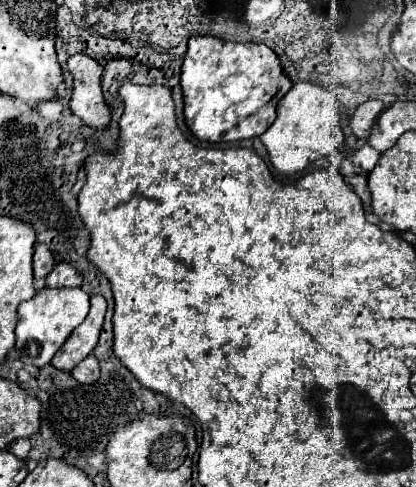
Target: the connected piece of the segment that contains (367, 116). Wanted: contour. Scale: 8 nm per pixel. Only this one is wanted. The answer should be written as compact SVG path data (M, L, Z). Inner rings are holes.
M369 99L365 103L361 103L357 109L355 109L355 115L351 117L351 131L359 137L359 139L369 139L371 135L371 129L377 121L377 117L381 115L381 111L385 109L385 103L379 101L379 99Z

